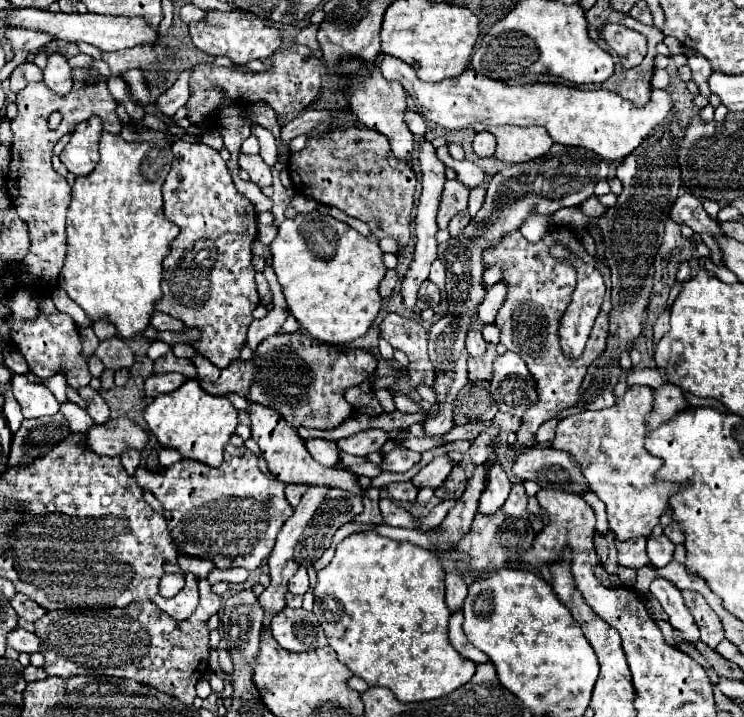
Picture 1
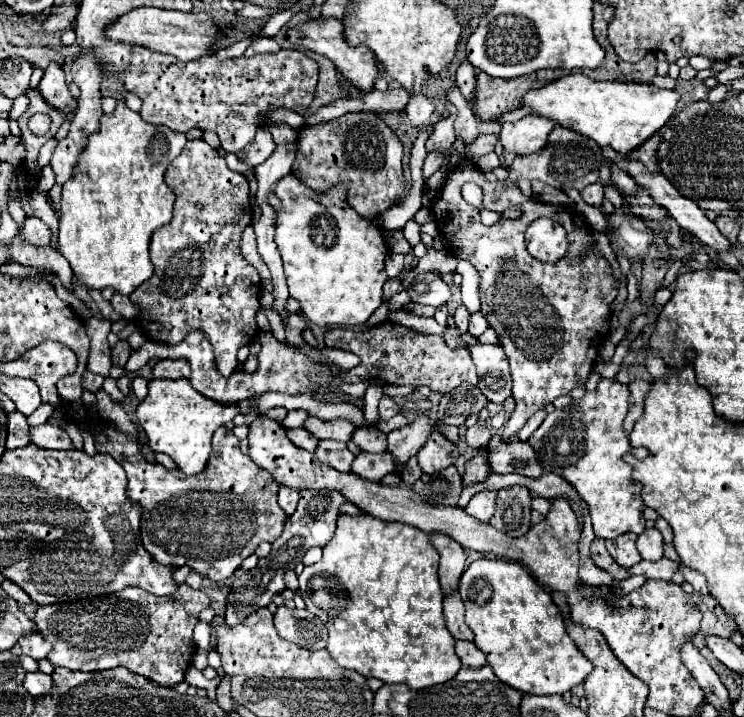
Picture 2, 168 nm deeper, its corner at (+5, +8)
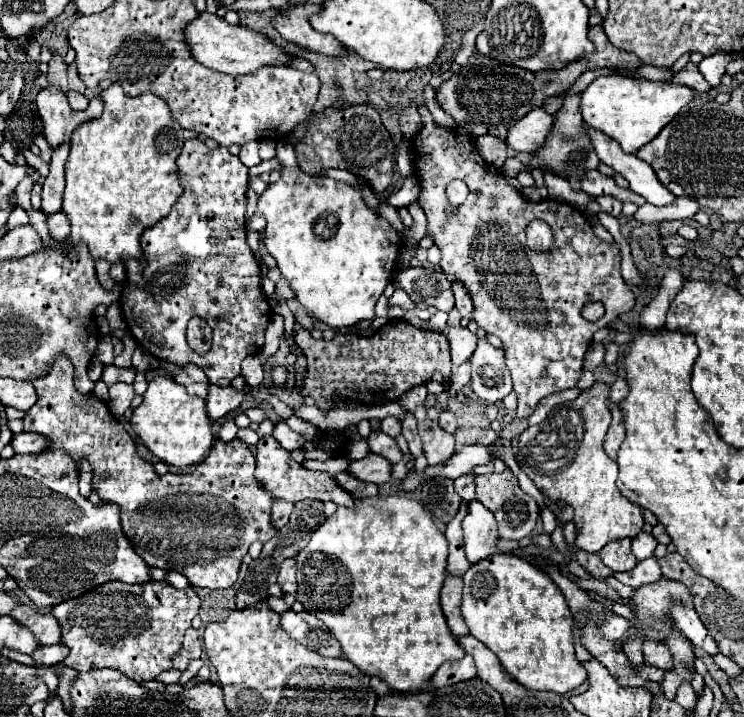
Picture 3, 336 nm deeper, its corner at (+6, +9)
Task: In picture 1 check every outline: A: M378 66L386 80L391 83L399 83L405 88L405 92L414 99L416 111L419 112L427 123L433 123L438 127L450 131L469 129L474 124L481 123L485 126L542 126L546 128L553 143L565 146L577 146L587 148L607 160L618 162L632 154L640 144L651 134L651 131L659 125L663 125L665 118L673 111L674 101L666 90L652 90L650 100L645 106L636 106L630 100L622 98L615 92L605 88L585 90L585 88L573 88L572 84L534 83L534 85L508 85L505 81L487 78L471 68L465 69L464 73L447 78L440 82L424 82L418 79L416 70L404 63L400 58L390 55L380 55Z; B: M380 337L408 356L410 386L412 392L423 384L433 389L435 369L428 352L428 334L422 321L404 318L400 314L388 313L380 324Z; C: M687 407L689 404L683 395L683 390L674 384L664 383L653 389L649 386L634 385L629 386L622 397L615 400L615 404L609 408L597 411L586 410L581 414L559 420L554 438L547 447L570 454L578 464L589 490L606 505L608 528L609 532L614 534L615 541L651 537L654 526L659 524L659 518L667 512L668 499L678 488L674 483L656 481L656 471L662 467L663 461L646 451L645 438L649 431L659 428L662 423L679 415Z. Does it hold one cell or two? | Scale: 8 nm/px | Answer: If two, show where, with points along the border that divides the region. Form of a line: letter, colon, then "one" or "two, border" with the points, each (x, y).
A: one
B: one
C: two, border (653, 389), (653, 404), (644, 419), (648, 431)

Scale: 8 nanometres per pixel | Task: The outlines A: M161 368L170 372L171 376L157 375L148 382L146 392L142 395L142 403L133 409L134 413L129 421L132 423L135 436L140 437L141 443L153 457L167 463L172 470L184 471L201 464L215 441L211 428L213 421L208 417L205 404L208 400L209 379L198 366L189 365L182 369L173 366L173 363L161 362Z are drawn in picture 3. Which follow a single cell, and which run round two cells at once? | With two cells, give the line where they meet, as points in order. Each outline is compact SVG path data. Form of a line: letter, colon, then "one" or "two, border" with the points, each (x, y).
A: two, border (171, 375), (189, 393), (195, 394), (205, 401)

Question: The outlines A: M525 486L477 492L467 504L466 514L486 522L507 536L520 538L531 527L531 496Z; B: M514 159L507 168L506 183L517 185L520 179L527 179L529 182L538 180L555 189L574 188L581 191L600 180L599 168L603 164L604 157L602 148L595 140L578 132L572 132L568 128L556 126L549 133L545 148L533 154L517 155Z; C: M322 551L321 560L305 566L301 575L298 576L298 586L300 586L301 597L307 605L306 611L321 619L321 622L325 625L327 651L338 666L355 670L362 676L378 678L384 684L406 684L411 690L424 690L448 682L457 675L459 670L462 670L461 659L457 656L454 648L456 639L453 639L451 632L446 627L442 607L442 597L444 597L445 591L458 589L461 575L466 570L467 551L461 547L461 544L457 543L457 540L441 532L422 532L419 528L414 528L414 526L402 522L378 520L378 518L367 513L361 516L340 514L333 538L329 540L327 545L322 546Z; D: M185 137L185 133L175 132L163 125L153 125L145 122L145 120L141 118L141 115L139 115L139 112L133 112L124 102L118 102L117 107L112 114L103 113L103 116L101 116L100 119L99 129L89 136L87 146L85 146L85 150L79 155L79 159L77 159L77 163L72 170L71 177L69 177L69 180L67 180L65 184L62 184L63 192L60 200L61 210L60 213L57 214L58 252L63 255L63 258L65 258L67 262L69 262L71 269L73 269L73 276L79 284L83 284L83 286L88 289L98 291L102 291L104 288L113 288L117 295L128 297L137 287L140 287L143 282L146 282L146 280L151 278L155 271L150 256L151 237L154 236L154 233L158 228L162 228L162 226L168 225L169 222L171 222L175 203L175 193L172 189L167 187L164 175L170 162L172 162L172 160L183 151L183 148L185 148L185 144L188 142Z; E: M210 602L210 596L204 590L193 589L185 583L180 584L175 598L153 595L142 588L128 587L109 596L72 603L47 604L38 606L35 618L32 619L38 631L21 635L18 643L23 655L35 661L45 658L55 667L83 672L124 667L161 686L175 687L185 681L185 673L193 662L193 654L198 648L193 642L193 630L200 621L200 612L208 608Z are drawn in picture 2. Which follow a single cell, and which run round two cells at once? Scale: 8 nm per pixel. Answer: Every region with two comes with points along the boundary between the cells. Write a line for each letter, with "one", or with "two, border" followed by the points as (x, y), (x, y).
A: two, border (498, 491), (495, 498), (494, 512), (487, 520), (488, 522)
B: one
C: two, border (430, 533), (430, 543), (439, 557), (438, 581), (440, 587), (445, 590)
D: one
E: two, border (37, 631), (52, 646), (46, 658)

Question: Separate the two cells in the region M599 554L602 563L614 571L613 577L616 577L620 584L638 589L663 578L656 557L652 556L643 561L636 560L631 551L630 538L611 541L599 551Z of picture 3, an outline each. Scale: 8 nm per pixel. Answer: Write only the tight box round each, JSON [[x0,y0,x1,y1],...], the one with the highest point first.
[[599,538,638,573],[613,556,663,589]]

